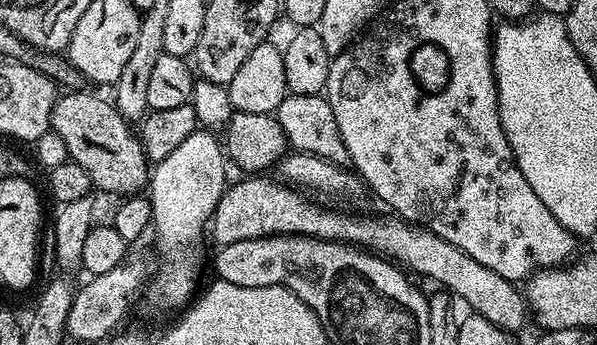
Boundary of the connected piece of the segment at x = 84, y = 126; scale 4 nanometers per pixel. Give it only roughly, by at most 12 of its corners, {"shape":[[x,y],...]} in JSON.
{"shape":[[72,89],[51,130],[93,188],[143,192],[150,164],[115,102]]}

